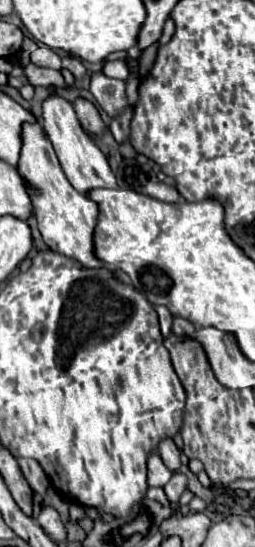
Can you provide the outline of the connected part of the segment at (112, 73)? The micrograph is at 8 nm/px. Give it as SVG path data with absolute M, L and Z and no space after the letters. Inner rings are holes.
M114 60L114 62L104 62L104 70L102 70L108 78L118 78L124 80L128 76L128 66L124 60Z

